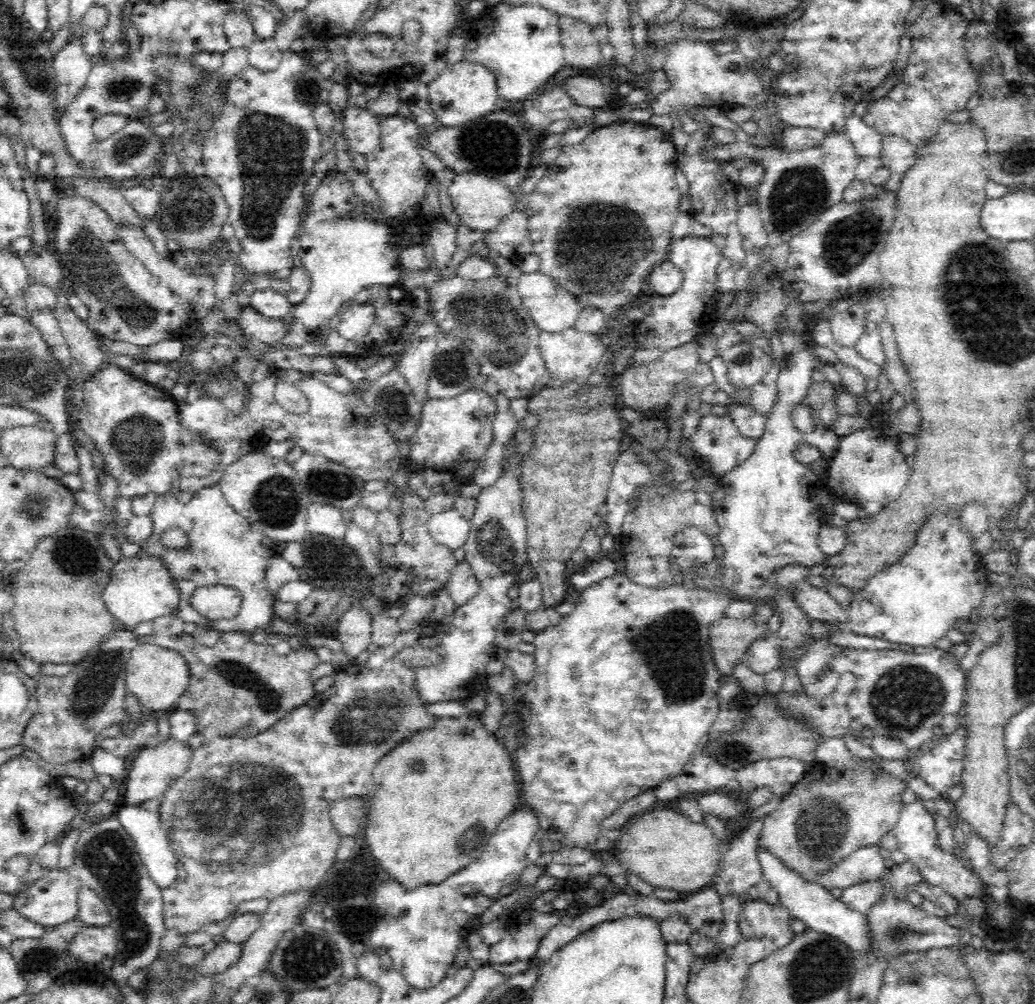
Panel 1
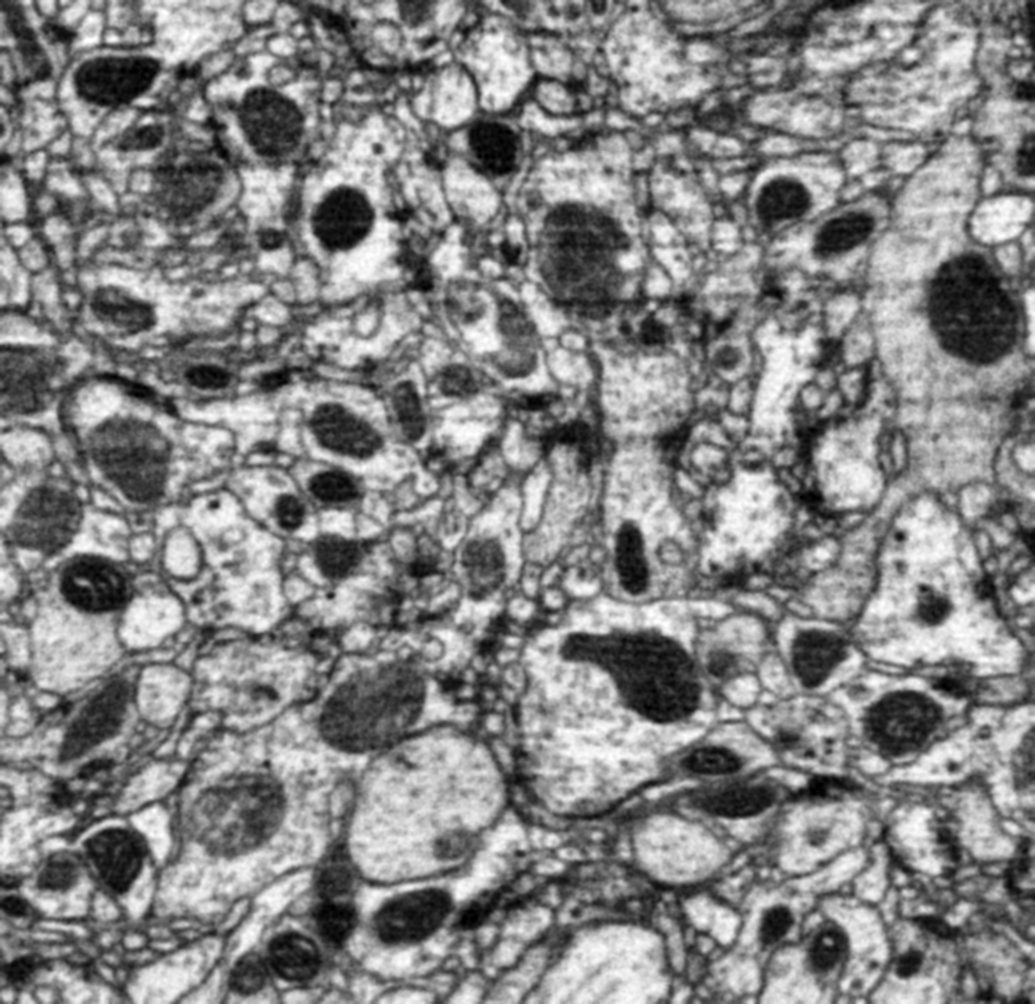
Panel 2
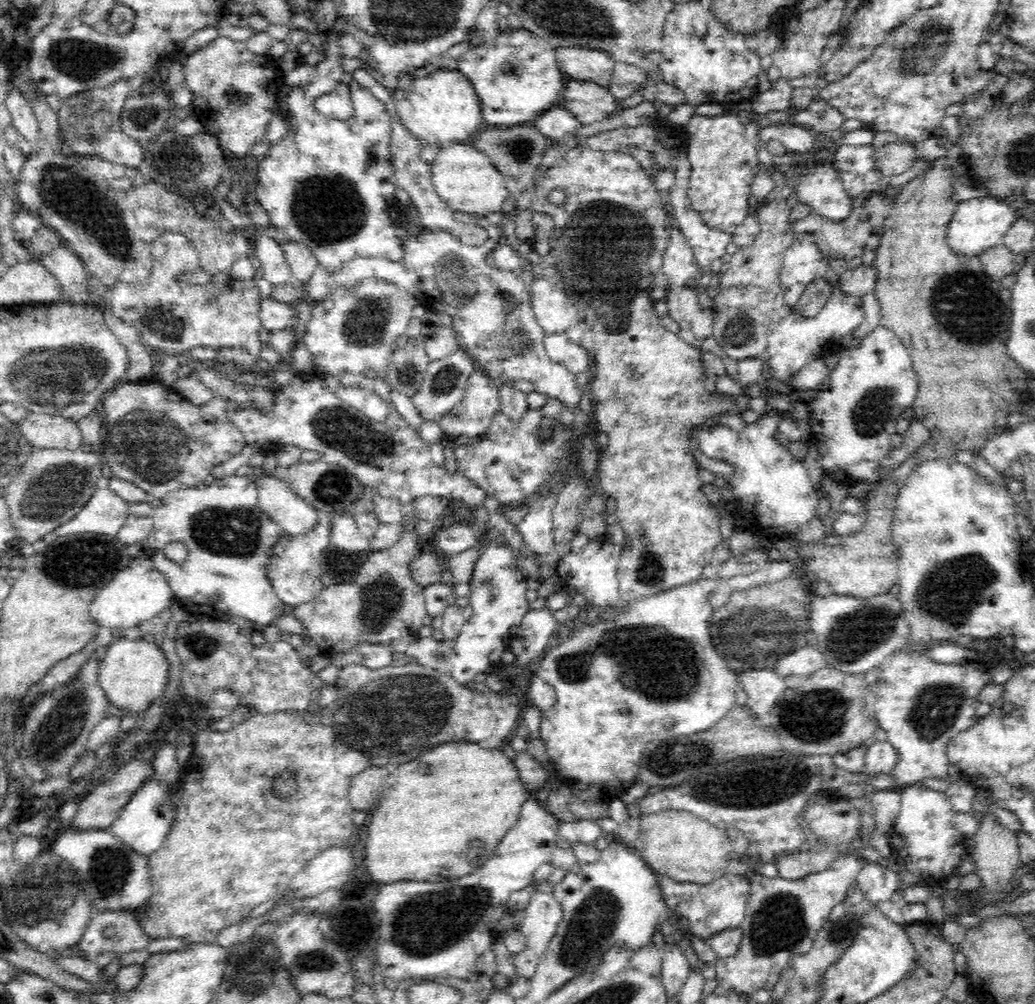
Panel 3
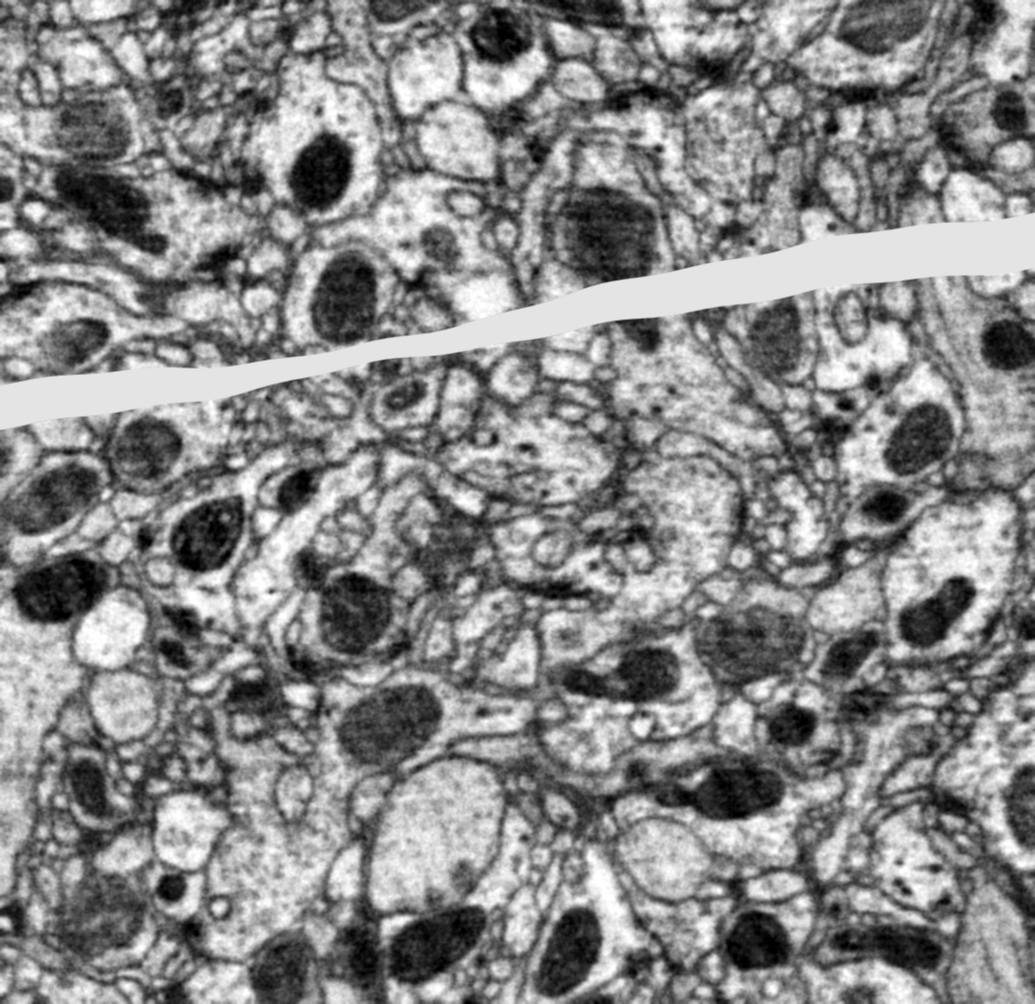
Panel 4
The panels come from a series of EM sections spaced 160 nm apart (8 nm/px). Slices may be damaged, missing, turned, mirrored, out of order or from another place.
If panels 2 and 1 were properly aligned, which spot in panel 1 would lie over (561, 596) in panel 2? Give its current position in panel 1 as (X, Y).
(578, 589)

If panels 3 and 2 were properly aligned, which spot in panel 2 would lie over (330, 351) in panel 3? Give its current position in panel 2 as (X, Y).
(325, 353)

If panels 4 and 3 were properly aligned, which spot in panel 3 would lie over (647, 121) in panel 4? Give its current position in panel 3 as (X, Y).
(657, 142)

